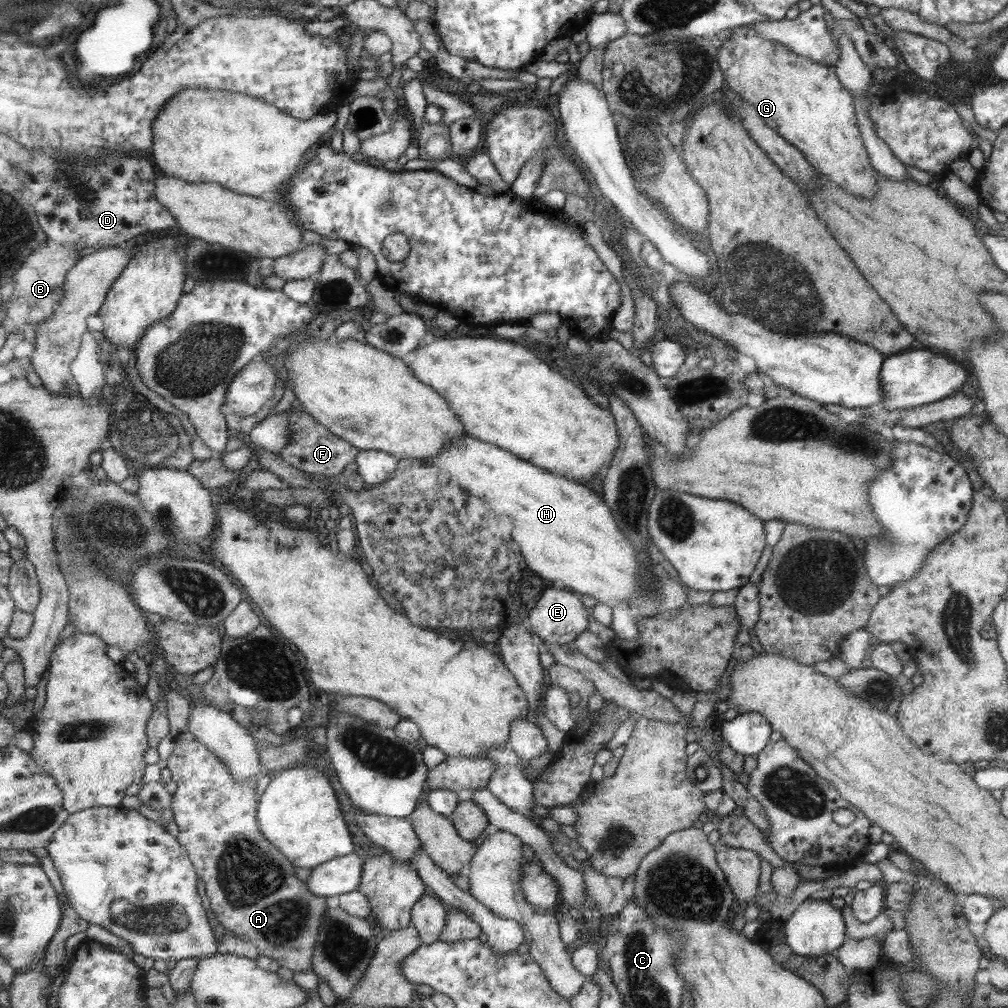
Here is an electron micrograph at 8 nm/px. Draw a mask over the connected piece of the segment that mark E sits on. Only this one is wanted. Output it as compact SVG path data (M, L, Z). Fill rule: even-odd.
M554 584L542 591L538 601L529 610L527 620L529 620L532 636L537 641L543 644L567 644L587 629L587 610L578 595Z

